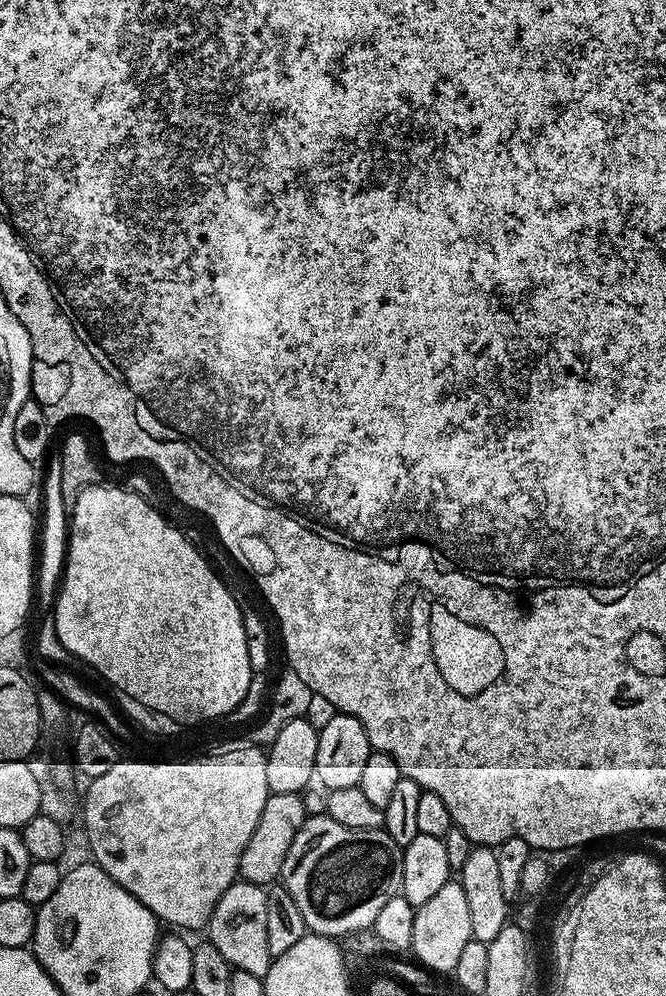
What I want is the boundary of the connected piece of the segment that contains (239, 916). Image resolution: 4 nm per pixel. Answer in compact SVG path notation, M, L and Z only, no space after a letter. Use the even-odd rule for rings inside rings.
M237 882L218 898L208 920L207 939L222 953L222 958L235 970L263 977L270 970L274 957L270 954L270 938L266 926L267 891L259 884Z

